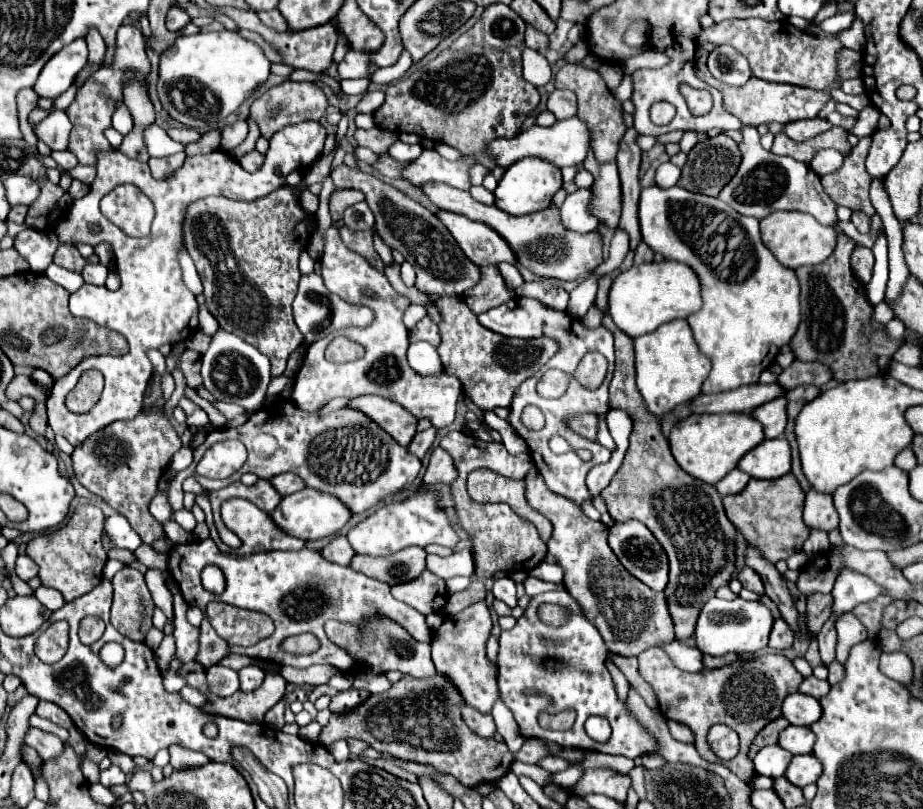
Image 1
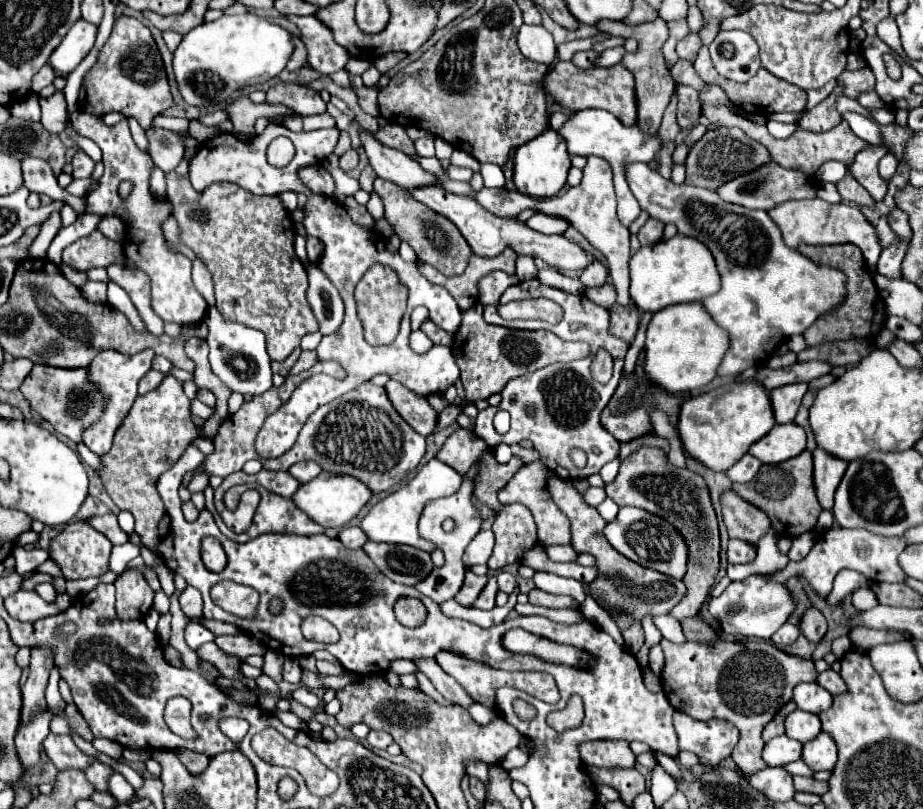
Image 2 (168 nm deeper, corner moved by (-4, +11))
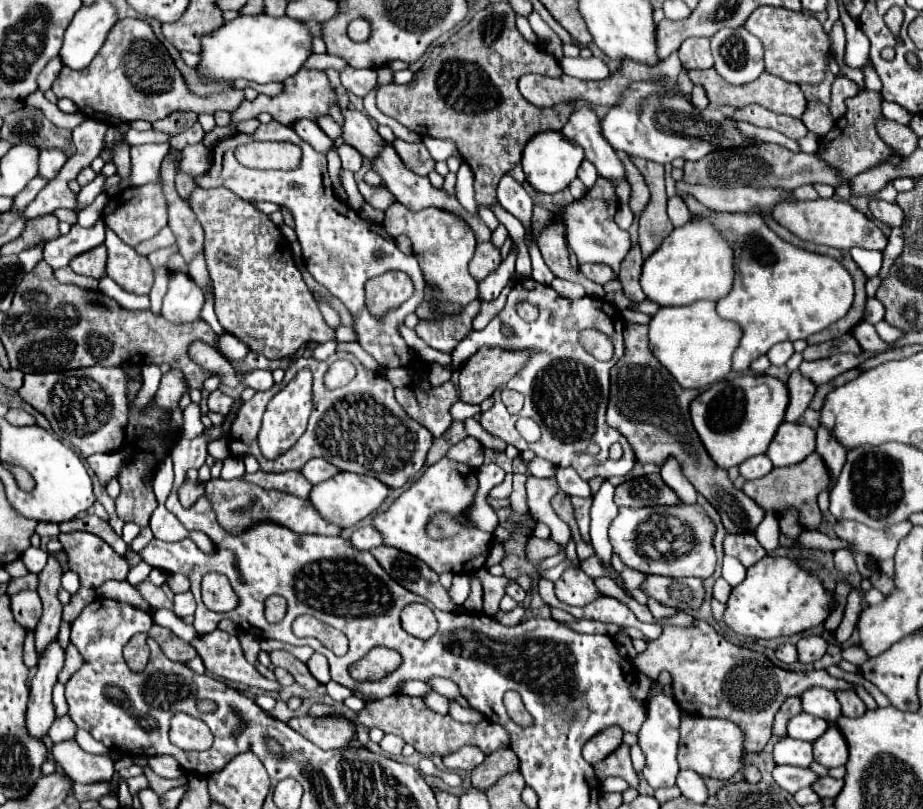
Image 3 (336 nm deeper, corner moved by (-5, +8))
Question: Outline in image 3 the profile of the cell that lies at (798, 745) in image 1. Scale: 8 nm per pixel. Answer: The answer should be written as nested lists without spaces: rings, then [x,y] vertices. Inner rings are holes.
[[[806,712],[794,716],[788,722],[788,736],[796,738],[796,740],[806,740],[806,742],[814,742],[816,738],[820,738],[828,728],[828,722],[816,716],[810,716]]]

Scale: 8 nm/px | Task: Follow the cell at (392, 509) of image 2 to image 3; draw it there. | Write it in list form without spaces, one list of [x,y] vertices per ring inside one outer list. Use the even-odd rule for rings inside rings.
[[[442,458],[434,466],[426,468],[422,478],[418,478],[406,492],[402,492],[402,496],[396,498],[394,504],[386,512],[376,514],[374,528],[378,528],[378,532],[382,532],[386,546],[394,546],[402,552],[408,552],[408,554],[420,558],[434,572],[438,572],[438,574],[452,572],[452,574],[470,576],[484,566],[488,552],[490,552],[492,534],[478,530],[474,526],[468,526],[466,528],[466,542],[464,542],[465,527],[452,538],[434,540],[428,536],[426,526],[438,512],[446,512],[448,516],[460,520],[468,512],[468,508],[472,506],[476,490],[478,490],[476,468],[470,468],[468,464],[460,464],[450,458]]]

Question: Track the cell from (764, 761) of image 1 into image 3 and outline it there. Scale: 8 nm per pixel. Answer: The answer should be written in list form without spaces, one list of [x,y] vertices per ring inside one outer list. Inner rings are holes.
[[[786,736],[774,746],[774,762],[776,764],[792,764],[792,766],[808,768],[814,762],[812,744]]]

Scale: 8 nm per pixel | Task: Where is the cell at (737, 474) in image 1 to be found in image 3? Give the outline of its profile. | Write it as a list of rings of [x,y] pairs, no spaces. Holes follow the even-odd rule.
[[[760,454],[760,456],[754,456],[746,462],[740,464],[740,474],[746,478],[746,480],[754,480],[754,478],[762,478],[766,476],[770,470],[772,470],[772,462],[766,454]]]

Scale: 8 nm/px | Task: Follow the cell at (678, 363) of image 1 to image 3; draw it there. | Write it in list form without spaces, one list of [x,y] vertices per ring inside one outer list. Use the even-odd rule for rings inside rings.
[[[700,300],[690,306],[670,306],[670,308],[660,308],[652,320],[650,320],[650,350],[652,354],[660,360],[660,364],[676,378],[676,382],[682,388],[696,388],[704,390],[706,386],[722,380],[730,368],[732,368],[732,354],[740,344],[742,330],[738,324],[730,320],[722,320],[716,312],[716,302],[710,300]]]

